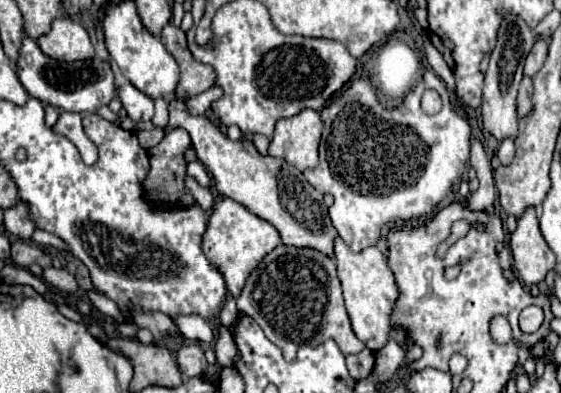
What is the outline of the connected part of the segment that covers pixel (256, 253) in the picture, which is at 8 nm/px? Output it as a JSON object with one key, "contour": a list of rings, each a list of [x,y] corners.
{"contour":[[[221,199],[215,205],[215,209],[213,209],[211,217],[209,217],[209,223],[207,223],[203,249],[205,249],[207,259],[213,263],[213,267],[223,275],[230,295],[230,298],[224,302],[219,313],[223,326],[229,327],[239,316],[236,299],[239,297],[249,273],[279,243],[281,243],[281,237],[279,237],[277,229],[273,229],[273,225],[269,225],[267,221],[261,221],[259,217],[253,217],[253,213],[249,213],[241,203],[237,203],[233,199]]]}

